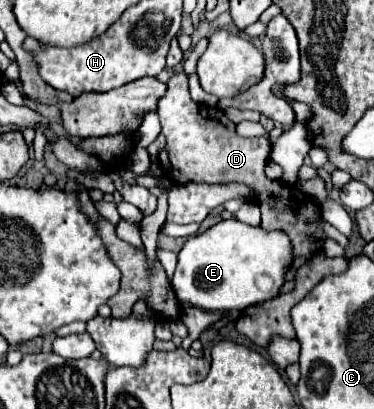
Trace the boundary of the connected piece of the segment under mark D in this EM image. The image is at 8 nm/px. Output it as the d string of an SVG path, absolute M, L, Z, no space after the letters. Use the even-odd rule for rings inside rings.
M184 72L174 74L170 78L168 92L162 98L162 102L158 102L158 116L162 132L166 134L166 146L158 156L164 178L176 184L240 182L256 194L256 204L262 210L262 228L268 232L282 230L290 236L294 258L302 256L308 260L324 248L328 236L322 230L320 206L312 198L306 198L298 186L290 188L284 182L270 180L264 174L270 156L270 140L266 136L242 138L236 134L234 122L230 122L222 110L196 104L190 98L188 76Z

